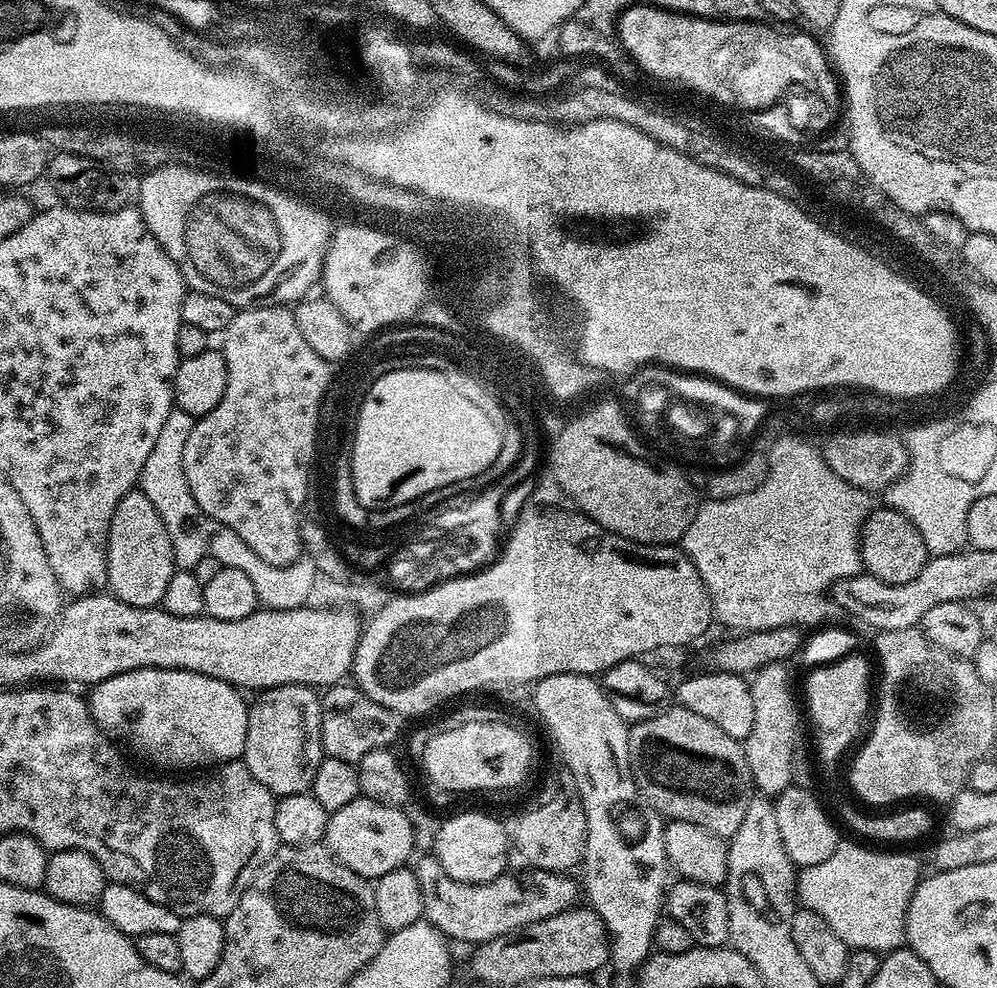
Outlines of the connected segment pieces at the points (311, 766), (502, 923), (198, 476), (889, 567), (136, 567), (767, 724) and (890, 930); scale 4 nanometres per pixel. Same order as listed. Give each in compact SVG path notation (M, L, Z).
M283 684L263 689L256 701L251 701L248 709L248 725L246 726L246 746L242 762L254 774L266 790L279 798L308 792L314 782L314 774L318 774L318 766L325 760L322 746L322 714L320 713L321 697L316 696L317 689L307 684Z
M420 854L415 860L414 871L422 890L423 919L433 924L449 941L461 940L464 944L479 946L528 924L562 914L577 903L577 881L575 884L571 875L562 872L528 870L521 880L505 874L485 884L471 884L450 878L435 854Z
M288 306L239 309L236 317L230 322L230 326L224 329L222 339L224 339L222 351L226 358L226 394L222 394L222 402L218 402L218 406L214 406L210 414L199 417L193 423L190 438L186 438L186 450L182 450L186 482L190 486L190 494L194 494L194 502L198 502L198 506L207 516L222 522L222 526L234 530L234 534L238 534L238 538L242 538L242 542L246 542L246 546L250 546L250 550L254 550L254 554L258 554L262 562L270 562L270 566L286 566L302 554L300 543L302 514L300 511L304 508L304 499L310 495L308 476L314 468L312 459L316 456L316 434L318 438L318 433L322 428L321 404L324 401L324 393L330 387L334 372L333 369L328 369L331 368L329 361L314 354L314 349L306 343L306 338L302 338L302 330L298 330L296 313Z
M890 507L879 508L869 513L860 532L861 565L867 575L874 576L887 585L902 585L910 582L922 570L930 553L921 534L908 518Z
M139 490L127 492L110 518L108 531L108 582L111 595L139 608L163 605L166 586L178 571L170 534L154 510L154 502Z
M784 662L762 666L762 670L752 673L748 685L750 699L754 702L754 724L750 734L742 742L746 754L746 766L750 766L755 791L769 798L777 797L780 792L794 784L792 755L796 752L796 723L799 722L800 716L796 713L796 696L792 693L792 680L788 677L788 667L789 665Z
M841 842L834 854L824 862L814 866L806 866L799 869L796 878L796 890L798 900L803 907L814 910L821 918L826 918L830 930L846 942L849 949L865 948L881 954L896 951L905 943L904 927L906 926L906 914L908 903L914 894L917 884L922 879L920 872L920 860L911 856L908 850L888 850L892 852L879 852L879 847L868 846L863 848L860 844L847 844Z

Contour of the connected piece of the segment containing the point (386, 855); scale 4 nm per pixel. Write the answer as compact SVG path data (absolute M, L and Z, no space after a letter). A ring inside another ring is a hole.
M367 798L346 802L342 810L329 815L323 843L338 862L354 870L354 874L369 878L390 874L390 870L405 867L414 852L412 827L406 818L404 808L395 808Z

